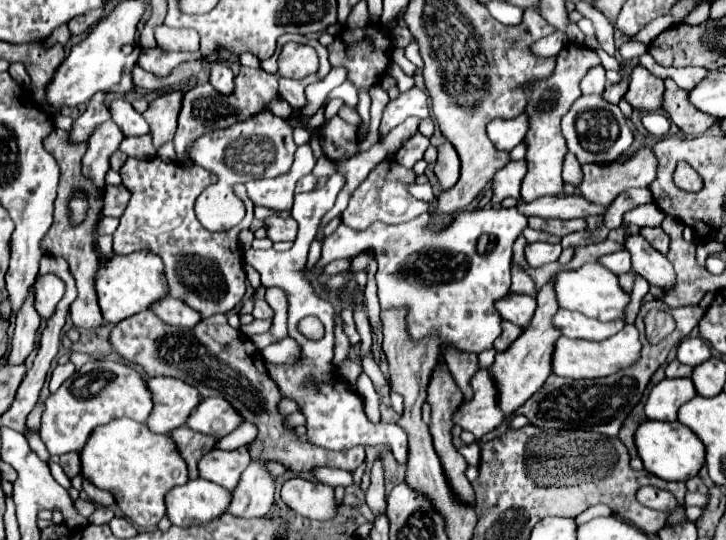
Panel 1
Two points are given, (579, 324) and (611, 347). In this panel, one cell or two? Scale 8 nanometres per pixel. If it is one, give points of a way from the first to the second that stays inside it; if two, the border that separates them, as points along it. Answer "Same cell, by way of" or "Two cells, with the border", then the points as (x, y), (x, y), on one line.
Two cells, with the border (562, 335), (566, 336), (567, 338), (601, 341), (605, 340), (605, 338), (610, 338), (611, 336), (618, 334), (626, 326), (626, 324)

